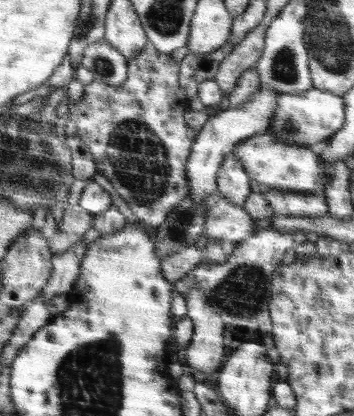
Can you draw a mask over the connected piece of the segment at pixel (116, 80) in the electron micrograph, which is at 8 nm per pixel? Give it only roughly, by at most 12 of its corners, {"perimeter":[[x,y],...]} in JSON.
{"perimeter":[[105,37],[89,45],[80,65],[94,81],[119,88],[128,61]]}

